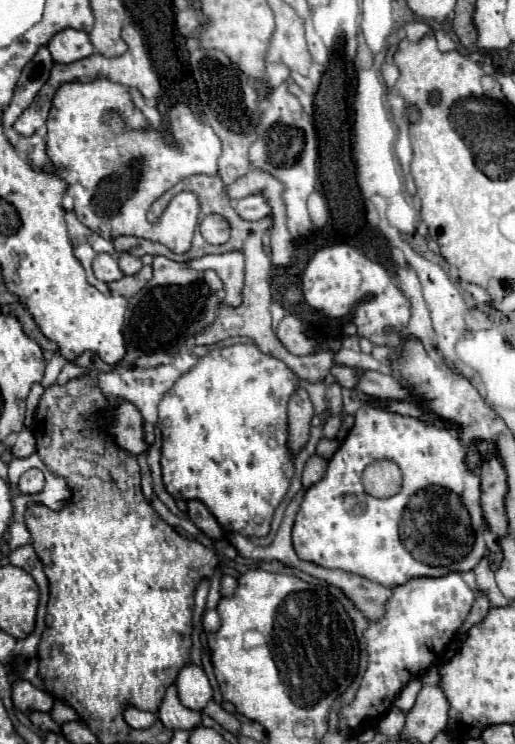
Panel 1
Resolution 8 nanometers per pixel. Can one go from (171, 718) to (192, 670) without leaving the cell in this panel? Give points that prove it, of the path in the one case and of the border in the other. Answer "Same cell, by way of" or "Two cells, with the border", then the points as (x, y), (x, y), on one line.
Two cells, with the border (175, 685), (178, 691), (180, 702), (186, 708), (189, 708), (194, 712), (201, 713)

